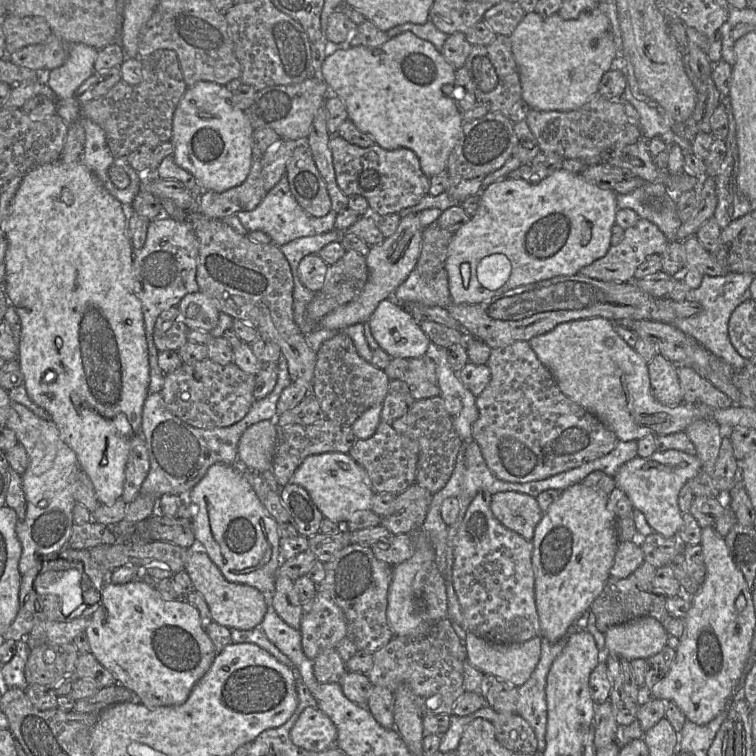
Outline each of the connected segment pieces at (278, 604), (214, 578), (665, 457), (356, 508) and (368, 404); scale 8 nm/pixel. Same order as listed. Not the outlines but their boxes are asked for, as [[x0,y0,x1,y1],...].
[[271,576,303,630],[185,549,270,630],[613,450,701,537],[290,452,375,524],[309,333,390,426]]

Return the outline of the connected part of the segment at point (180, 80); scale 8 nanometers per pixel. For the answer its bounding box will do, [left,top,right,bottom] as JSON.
[80,50,188,157]

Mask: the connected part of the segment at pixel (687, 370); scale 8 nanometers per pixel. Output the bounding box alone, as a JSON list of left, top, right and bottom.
[677,366,733,409]

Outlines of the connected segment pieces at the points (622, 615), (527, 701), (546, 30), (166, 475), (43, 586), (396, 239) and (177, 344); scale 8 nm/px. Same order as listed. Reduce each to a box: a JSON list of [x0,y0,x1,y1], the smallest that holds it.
[[590,562,673,633],[516,626,576,754],[509,6,617,111],[140,356,292,499],[33,557,87,617],[319,213,423,330],[153,306,189,352]]

